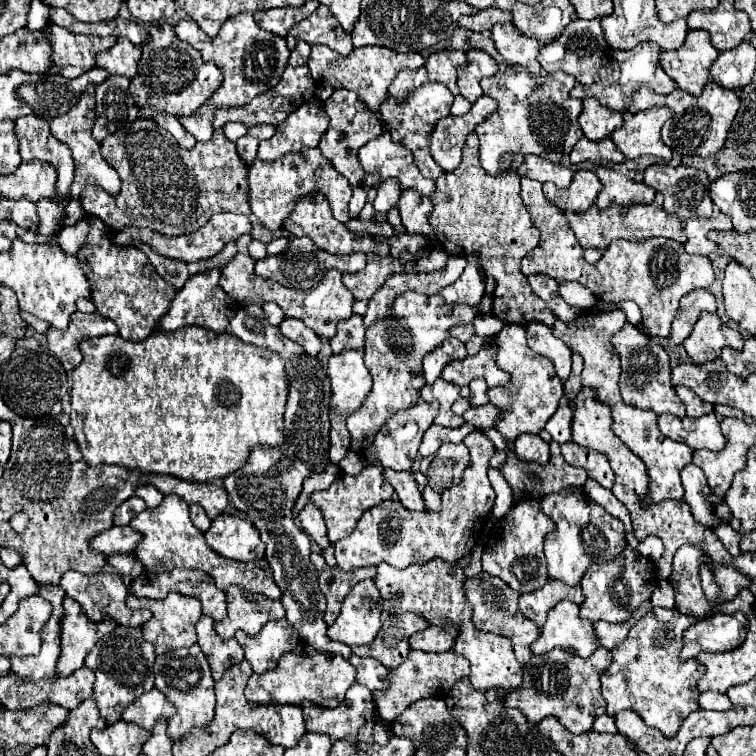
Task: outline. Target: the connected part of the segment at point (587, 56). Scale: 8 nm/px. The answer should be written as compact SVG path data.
M574 18L568 24L568 28L556 40L552 40L552 42L548 42L540 48L538 60L540 60L540 64L546 72L562 70L562 72L574 76L580 84L592 84L600 76L598 70L600 70L600 62L602 62L602 56L604 56L606 48L608 48L608 42L604 38L600 20Z

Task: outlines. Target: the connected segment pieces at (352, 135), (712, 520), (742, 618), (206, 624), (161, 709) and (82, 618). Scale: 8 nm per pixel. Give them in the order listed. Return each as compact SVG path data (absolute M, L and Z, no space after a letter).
M334 88L334 94L324 102L324 108L326 108L326 114L330 118L330 126L326 130L326 134L322 136L318 148L320 152L334 164L334 168L346 176L346 180L350 182L352 186L352 198L350 198L350 216L356 218L358 212L364 208L366 204L366 192L376 186L376 176L372 174L366 174L362 172L360 168L360 162L358 162L358 150L372 138L376 138L382 128L380 128L380 122L376 120L376 116L372 116L372 112L368 112L366 104L362 100L358 100L358 96L350 90L340 90L340 88Z
M688 464L680 472L682 476L682 488L684 488L684 500L692 508L692 516L698 524L704 524L706 528L714 528L718 524L730 524L732 512L724 498L712 494L712 490L706 484L704 472Z
M736 612L732 616L710 614L684 632L684 648L680 652L680 658L688 660L688 658L696 658L700 652L722 652L722 650L738 648L746 638L746 632L748 632L748 616L744 612Z
M202 616L196 624L196 634L198 634L198 646L202 648L204 656L208 658L208 664L212 668L214 680L220 680L226 668L232 664L238 664L244 658L244 650L236 642L236 638L230 638L228 642L222 640L216 630L214 630L214 620L208 616Z
M152 688L150 692L142 694L132 704L128 704L128 708L122 712L122 720L124 722L134 722L140 728L150 730L156 724L158 718L168 720L174 714L176 714L176 706L170 704L160 690Z
M64 598L64 616L60 618L60 640L62 652L56 664L56 676L70 676L74 670L84 666L86 654L94 648L96 640L108 634L114 622L92 622L74 598Z

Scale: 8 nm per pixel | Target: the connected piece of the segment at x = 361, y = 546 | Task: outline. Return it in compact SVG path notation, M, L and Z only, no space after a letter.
M484 430L470 432L462 444L470 450L470 464L462 474L460 484L448 488L442 494L442 504L438 512L424 508L422 512L412 512L404 508L400 502L388 500L376 504L374 508L366 510L358 520L354 532L348 538L342 538L334 544L336 562L342 570L354 570L360 566L376 566L386 562L394 568L406 568L414 562L424 564L432 558L444 558L450 562L458 562L466 554L470 554L472 546L478 542L478 534L484 526L484 518L488 520L492 504L494 504L494 490L488 482L486 470L488 462L494 456L496 448L492 440L484 434Z

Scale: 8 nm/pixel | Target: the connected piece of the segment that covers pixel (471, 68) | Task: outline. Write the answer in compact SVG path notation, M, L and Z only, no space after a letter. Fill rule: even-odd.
M470 50L466 52L466 56L468 56L468 62L458 68L458 88L460 88L460 94L474 104L484 94L480 88L480 80L488 74L496 74L498 64L484 50Z

